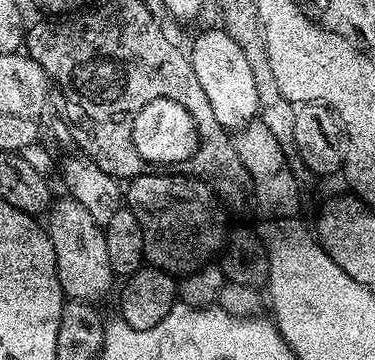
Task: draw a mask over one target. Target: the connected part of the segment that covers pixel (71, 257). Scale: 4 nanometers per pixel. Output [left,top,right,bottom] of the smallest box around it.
[45,197,115,301]

